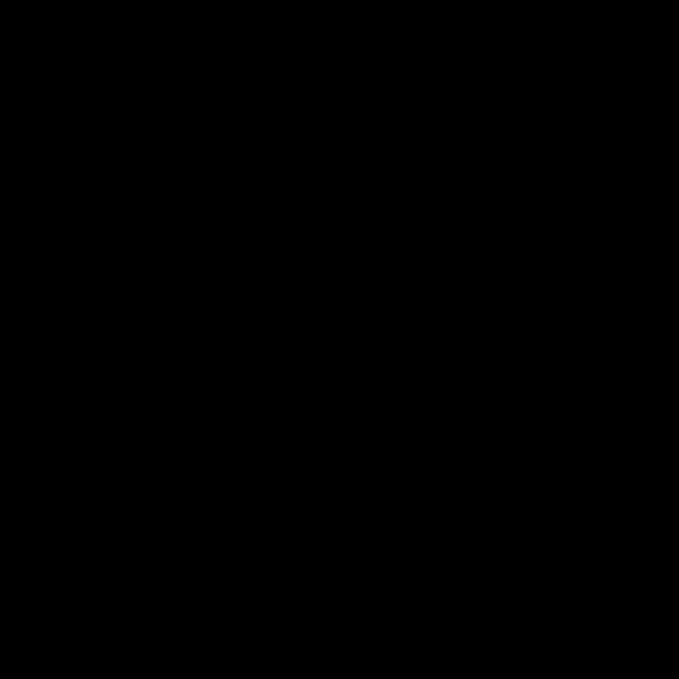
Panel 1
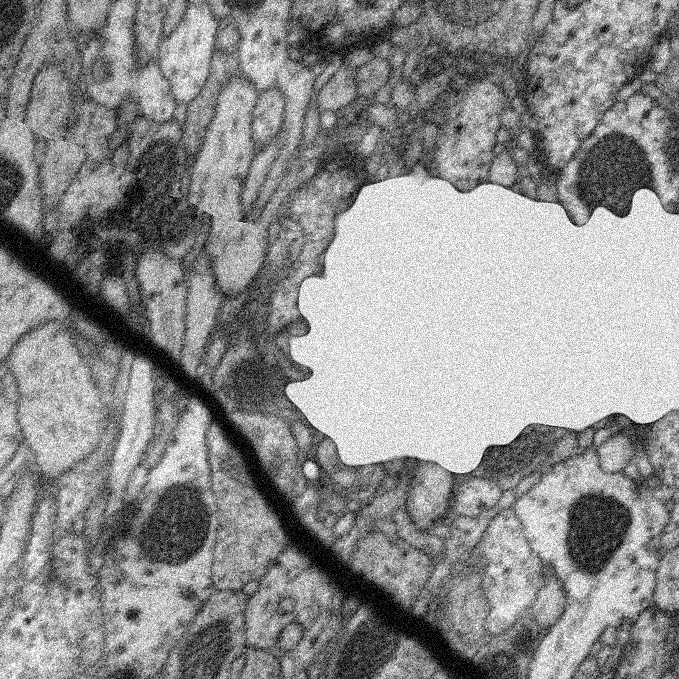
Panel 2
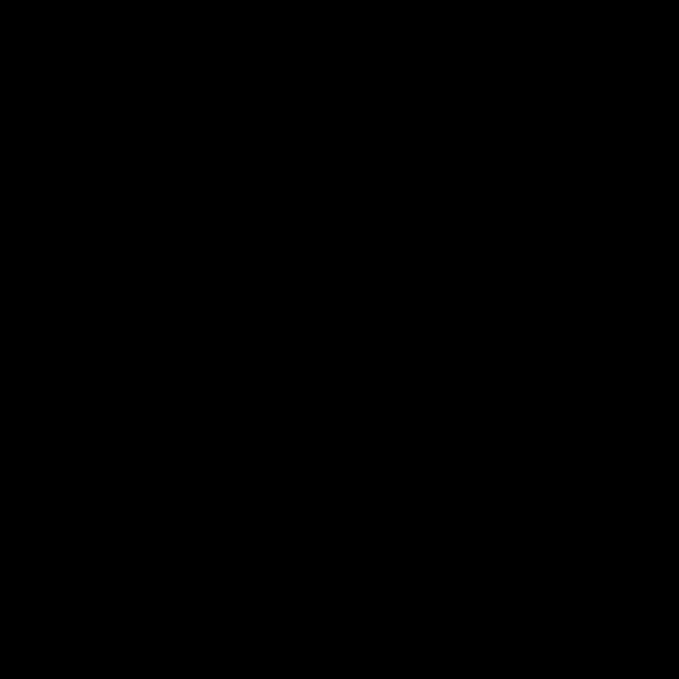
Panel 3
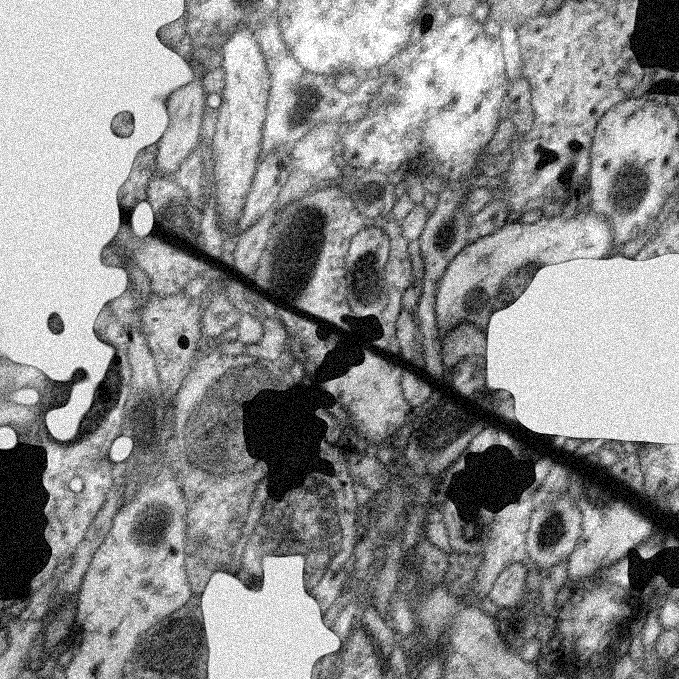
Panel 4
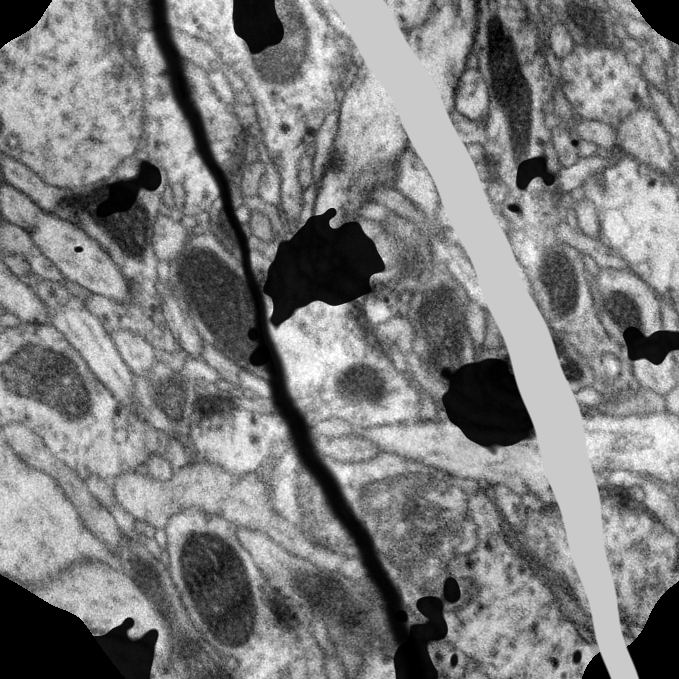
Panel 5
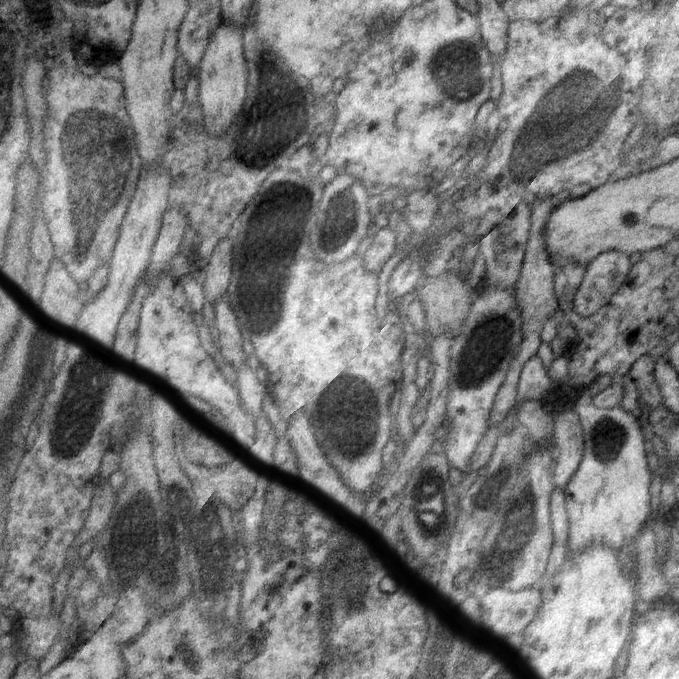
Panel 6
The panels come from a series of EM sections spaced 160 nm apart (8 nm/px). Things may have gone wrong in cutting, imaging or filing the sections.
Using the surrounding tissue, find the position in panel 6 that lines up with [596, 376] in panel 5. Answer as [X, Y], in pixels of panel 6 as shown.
[451, 572]

